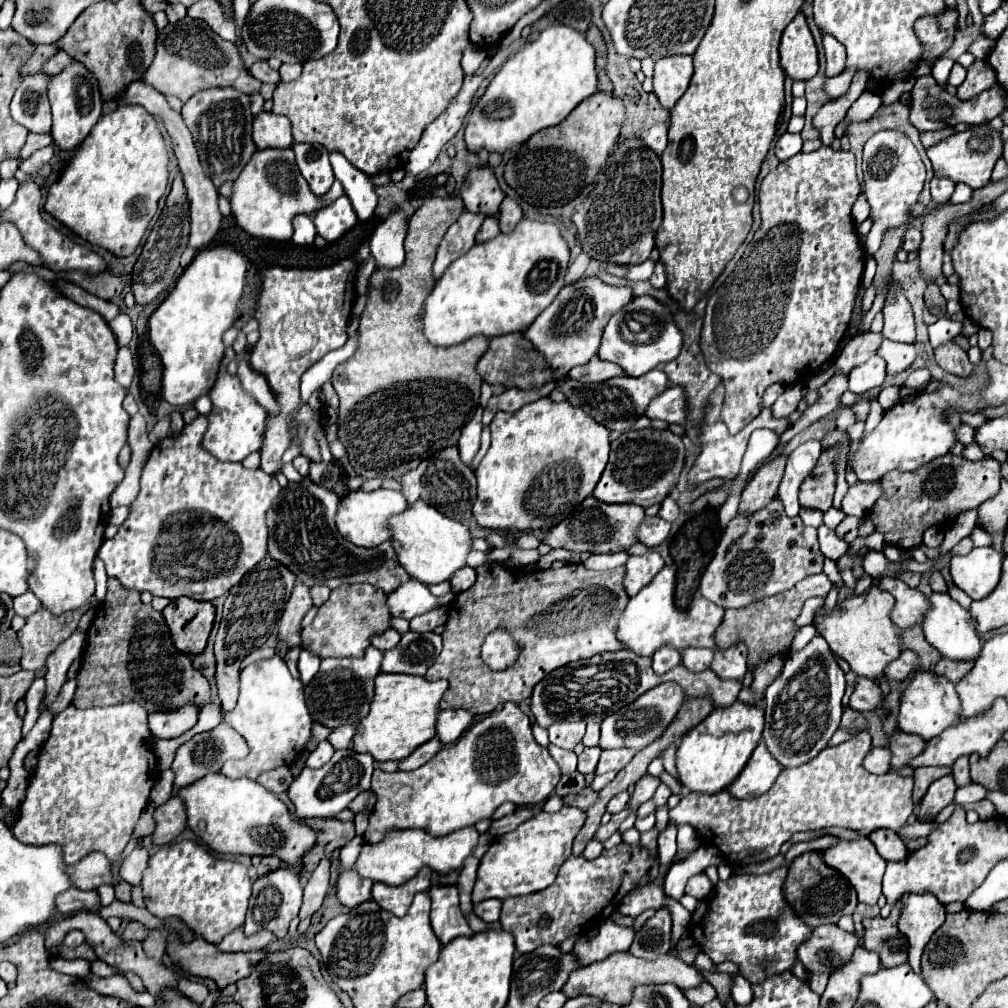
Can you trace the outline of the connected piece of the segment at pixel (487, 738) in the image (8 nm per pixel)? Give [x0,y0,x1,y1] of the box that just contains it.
[364,703,562,843]

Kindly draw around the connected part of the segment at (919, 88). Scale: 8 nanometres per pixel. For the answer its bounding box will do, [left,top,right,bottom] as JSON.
[910,77,1006,131]

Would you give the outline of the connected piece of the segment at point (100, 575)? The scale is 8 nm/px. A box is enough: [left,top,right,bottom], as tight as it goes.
[94,557,108,601]

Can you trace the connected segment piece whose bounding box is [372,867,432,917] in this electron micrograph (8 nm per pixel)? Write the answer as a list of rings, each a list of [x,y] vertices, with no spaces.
[[[422,867],[422,871],[418,871],[418,875],[404,885],[390,887],[384,883],[374,883],[372,897],[384,911],[392,911],[392,915],[402,917],[410,909],[412,897],[420,891],[428,891],[430,877],[432,877],[430,867]]]

